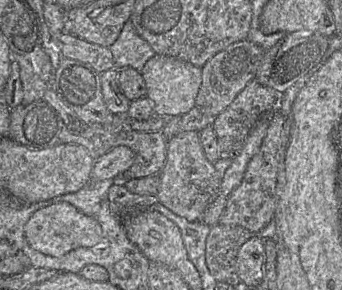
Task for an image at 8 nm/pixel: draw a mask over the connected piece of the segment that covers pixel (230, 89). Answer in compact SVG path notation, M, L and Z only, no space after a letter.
M249 39L233 43L217 53L201 67L202 81L195 106L211 118L220 115L247 84L256 79L264 54L265 50Z

